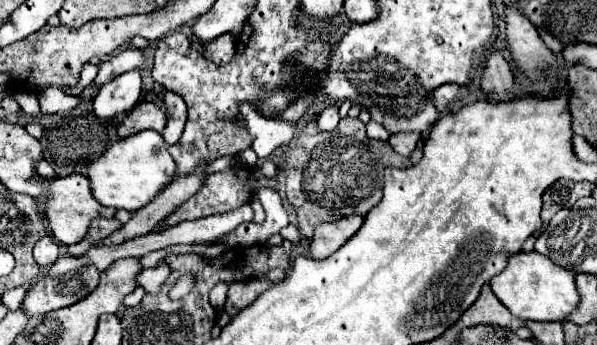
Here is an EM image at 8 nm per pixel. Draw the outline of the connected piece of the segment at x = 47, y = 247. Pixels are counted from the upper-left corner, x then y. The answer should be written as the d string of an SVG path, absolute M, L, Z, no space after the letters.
M51 236L40 239L33 249L33 257L42 267L51 266L59 256L59 247L51 239Z

